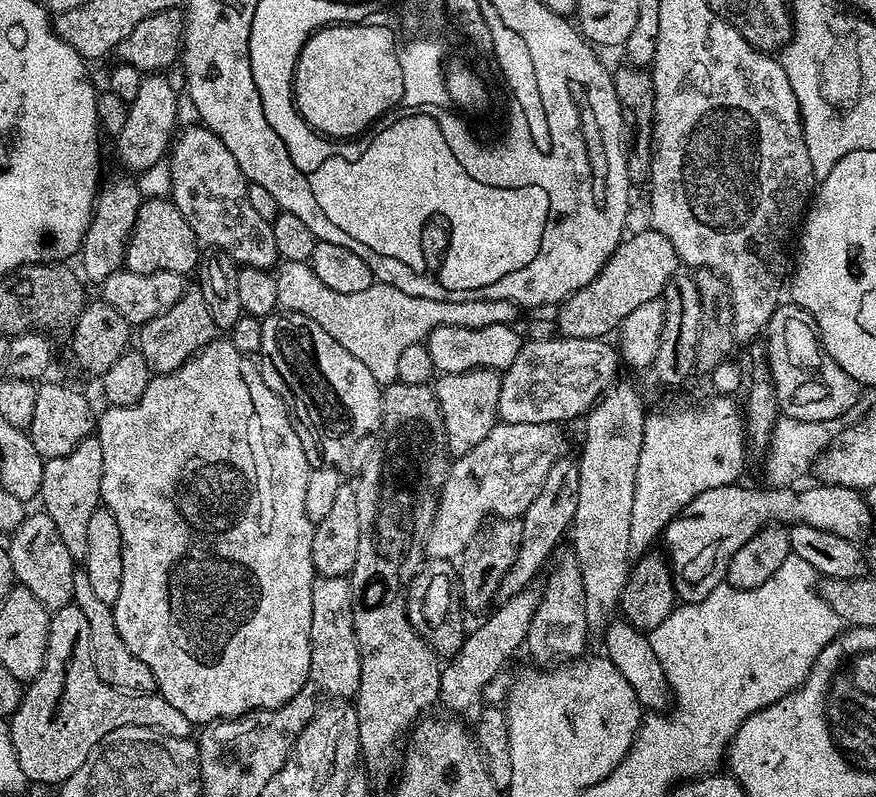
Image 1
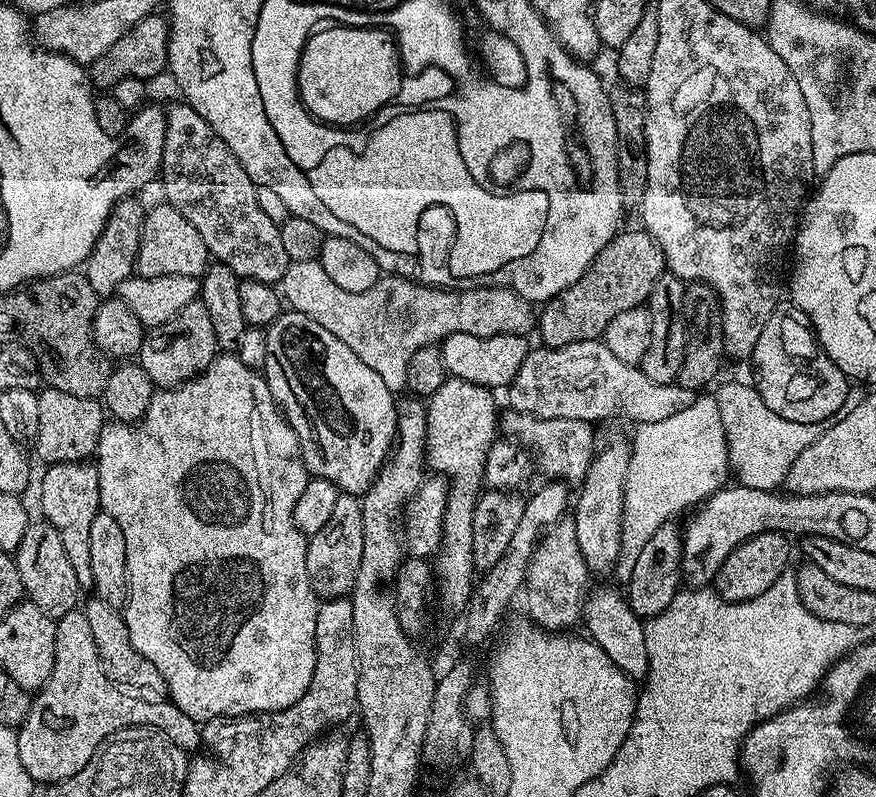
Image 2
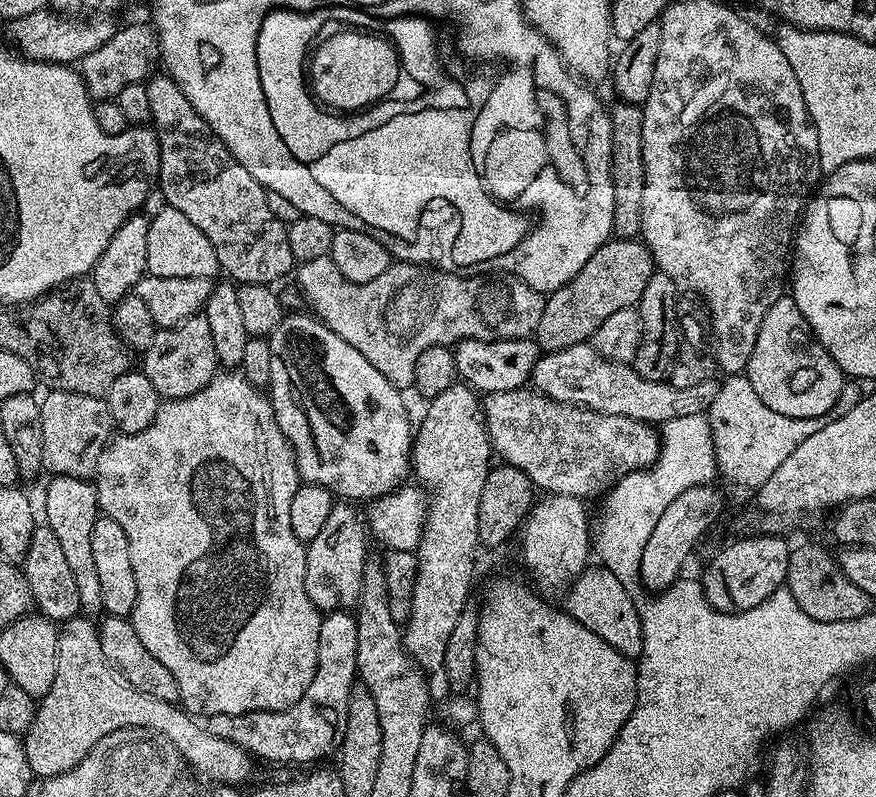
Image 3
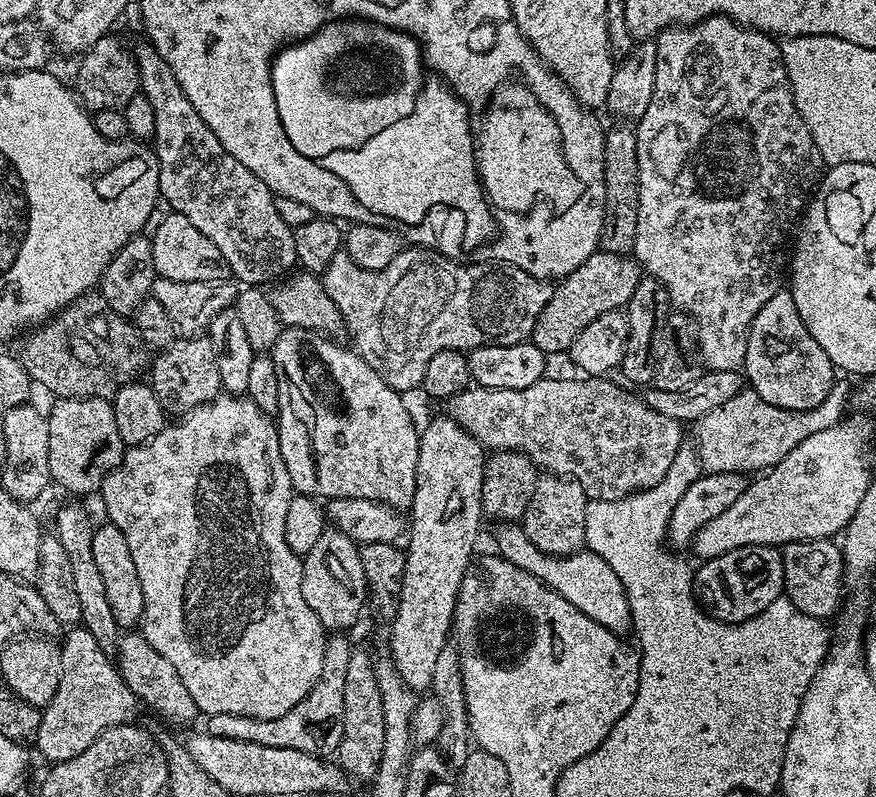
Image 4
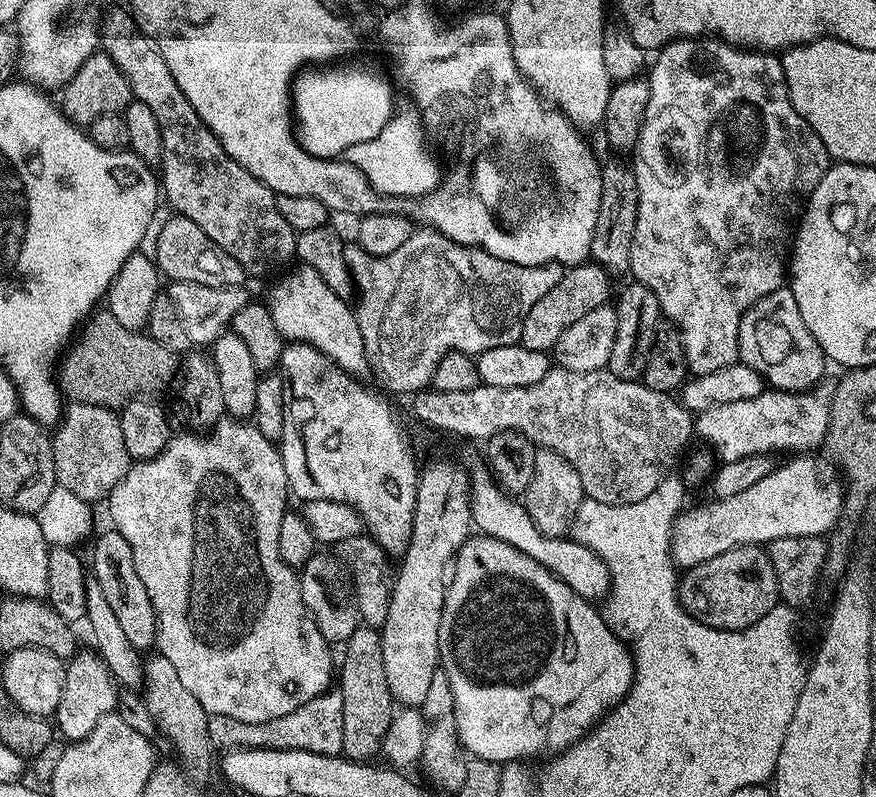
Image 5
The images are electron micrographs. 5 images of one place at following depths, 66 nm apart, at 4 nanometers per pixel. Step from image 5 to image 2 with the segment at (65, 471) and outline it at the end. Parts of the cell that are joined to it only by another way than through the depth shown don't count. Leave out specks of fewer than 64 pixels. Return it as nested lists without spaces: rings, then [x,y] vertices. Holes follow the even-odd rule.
[[[45,387],[38,395],[38,409],[39,425],[34,439],[37,461],[44,460],[45,465],[61,464],[67,460],[88,458],[95,453],[100,432],[106,423],[106,412],[99,399],[75,396],[57,388]]]

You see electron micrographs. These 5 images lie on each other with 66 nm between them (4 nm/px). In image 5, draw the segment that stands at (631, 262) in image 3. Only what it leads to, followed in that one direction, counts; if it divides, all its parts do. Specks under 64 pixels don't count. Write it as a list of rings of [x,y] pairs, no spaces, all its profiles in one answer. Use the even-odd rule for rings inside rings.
[[[585,262],[569,267],[558,286],[554,286],[554,290],[549,290],[543,298],[538,298],[538,302],[534,302],[534,306],[530,306],[530,314],[526,314],[522,322],[520,344],[526,350],[551,353],[558,338],[562,338],[562,334],[566,334],[566,330],[570,330],[570,326],[578,322],[578,318],[583,318],[590,314],[590,310],[598,310],[598,306],[609,303],[613,295],[612,280],[613,277],[608,271],[598,264]]]

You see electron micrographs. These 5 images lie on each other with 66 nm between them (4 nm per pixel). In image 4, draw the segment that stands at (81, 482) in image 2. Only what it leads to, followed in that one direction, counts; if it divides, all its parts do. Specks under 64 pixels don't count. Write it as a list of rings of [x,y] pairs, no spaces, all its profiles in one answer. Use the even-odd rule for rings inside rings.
[[[64,504],[60,508],[60,517],[56,520],[54,534],[70,561],[70,567],[74,570],[74,587],[78,594],[78,602],[82,602],[82,614],[80,624],[90,634],[94,634],[94,642],[102,651],[109,654],[115,653],[117,643],[122,635],[122,629],[118,621],[110,611],[110,601],[106,598],[106,585],[102,583],[102,573],[94,562],[94,546],[92,545],[92,534],[94,523],[88,517],[88,512],[80,504]]]

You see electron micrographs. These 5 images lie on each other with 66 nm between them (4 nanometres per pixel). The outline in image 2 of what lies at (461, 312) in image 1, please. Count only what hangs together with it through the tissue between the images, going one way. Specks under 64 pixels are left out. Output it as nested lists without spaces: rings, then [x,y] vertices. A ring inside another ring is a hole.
[[[319,259],[291,261],[278,288],[282,293],[283,303],[291,311],[301,312],[314,318],[314,322],[318,322],[318,326],[330,330],[330,334],[334,334],[334,338],[346,342],[346,346],[350,346],[350,350],[354,350],[354,354],[358,354],[358,358],[362,358],[362,362],[366,362],[366,366],[370,366],[370,370],[374,370],[374,374],[378,374],[378,378],[382,378],[382,382],[386,382],[386,386],[394,394],[399,393],[399,388],[405,387],[407,366],[416,350],[421,350],[428,344],[435,345],[450,334],[528,336],[538,320],[533,301],[522,298],[512,288],[464,286],[461,287],[464,288],[461,292],[456,292],[457,290],[433,288],[426,284],[419,284],[417,280],[408,280],[404,276],[384,274],[381,275],[378,282],[374,282],[374,286],[370,286],[370,290],[351,292],[342,290],[342,286],[334,283],[330,274],[326,274],[326,270],[320,265]]]

